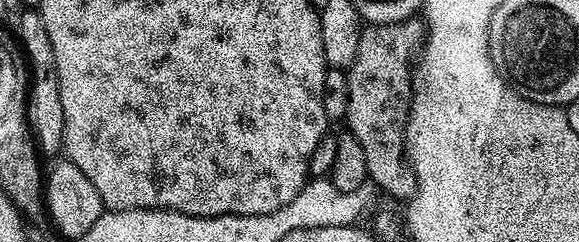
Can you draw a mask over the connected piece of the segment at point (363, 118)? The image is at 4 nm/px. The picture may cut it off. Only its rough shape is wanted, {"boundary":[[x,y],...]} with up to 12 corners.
{"boundary":[[420,19],[365,24],[344,123],[367,177],[397,200]]}

